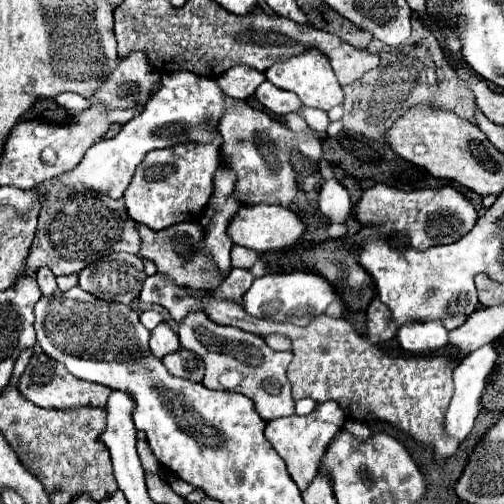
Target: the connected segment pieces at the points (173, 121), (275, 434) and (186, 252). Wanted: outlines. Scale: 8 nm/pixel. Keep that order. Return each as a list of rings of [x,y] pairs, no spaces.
[[[177,71],[175,75],[163,75],[161,89],[151,97],[145,111],[133,117],[121,127],[113,139],[97,141],[87,149],[83,161],[69,173],[55,177],[65,185],[85,185],[87,189],[107,193],[113,199],[123,197],[133,171],[143,161],[145,153],[151,149],[175,147],[181,143],[211,143],[215,139],[213,129],[219,127],[219,119],[227,111],[227,95],[221,93],[215,79],[195,75],[191,71]]]
[[[335,401],[319,403],[317,409],[307,417],[289,415],[289,417],[279,417],[279,419],[267,421],[265,437],[275,447],[275,451],[281,455],[281,459],[285,461],[287,471],[289,471],[291,479],[297,483],[299,491],[305,491],[309,487],[309,483],[315,479],[321,453],[325,453],[329,441],[341,429],[343,423],[345,423],[345,413],[341,411],[341,407]]]
[[[185,221],[185,223],[175,223],[169,229],[163,231],[151,231],[145,225],[137,225],[141,233],[141,251],[139,255],[145,259],[151,259],[157,265],[157,271],[163,275],[169,275],[177,285],[189,287],[189,289],[201,289],[201,291],[213,291],[221,285],[223,277],[217,273],[215,261],[211,255],[205,253],[203,237],[205,229],[195,223],[195,221]]]

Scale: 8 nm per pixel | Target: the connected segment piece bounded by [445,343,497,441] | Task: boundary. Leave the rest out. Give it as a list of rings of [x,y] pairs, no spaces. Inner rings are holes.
[[[489,343],[489,345],[483,345],[479,347],[477,351],[469,353],[467,357],[463,357],[461,365],[455,369],[453,373],[453,379],[455,379],[455,393],[453,393],[453,399],[451,399],[451,405],[445,413],[445,431],[447,435],[463,441],[471,429],[473,429],[473,423],[475,423],[475,417],[479,413],[479,399],[481,399],[481,393],[487,385],[487,377],[491,375],[493,367],[497,363],[497,351],[495,347]]]

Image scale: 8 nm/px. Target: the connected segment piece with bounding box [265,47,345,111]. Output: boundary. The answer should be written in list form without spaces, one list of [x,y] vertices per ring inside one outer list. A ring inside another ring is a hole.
[[[307,47],[303,49],[299,55],[293,55],[285,61],[277,61],[275,65],[271,65],[267,71],[265,71],[265,77],[279,89],[285,89],[285,91],[293,91],[303,105],[307,107],[317,107],[317,109],[323,109],[323,111],[329,111],[331,107],[339,105],[343,101],[343,89],[341,85],[337,83],[337,77],[329,65],[329,59],[319,53],[319,49],[315,47]]]

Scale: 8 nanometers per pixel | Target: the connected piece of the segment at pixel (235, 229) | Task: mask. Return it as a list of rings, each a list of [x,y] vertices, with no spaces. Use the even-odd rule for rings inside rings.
[[[265,203],[239,207],[239,211],[235,213],[235,217],[227,227],[227,233],[235,245],[249,247],[253,251],[263,251],[263,253],[291,247],[303,235],[303,231],[305,231],[305,225],[291,209],[285,209],[279,205],[265,205]]]

